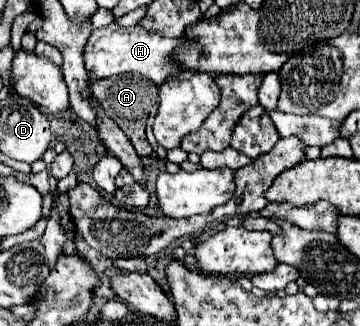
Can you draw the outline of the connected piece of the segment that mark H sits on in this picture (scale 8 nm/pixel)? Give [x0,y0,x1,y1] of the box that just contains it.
[85,23,185,85]

